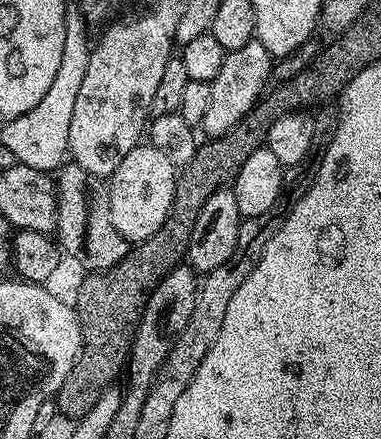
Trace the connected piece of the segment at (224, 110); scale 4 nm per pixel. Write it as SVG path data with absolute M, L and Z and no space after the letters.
M257 39L245 43L245 47L227 50L221 63L221 71L217 71L209 87L209 108L205 110L205 119L201 126L204 138L225 135L233 127L237 127L237 123L241 123L245 115L255 110L255 106L259 104L268 88L267 80L271 77L271 64L273 64L271 52Z

